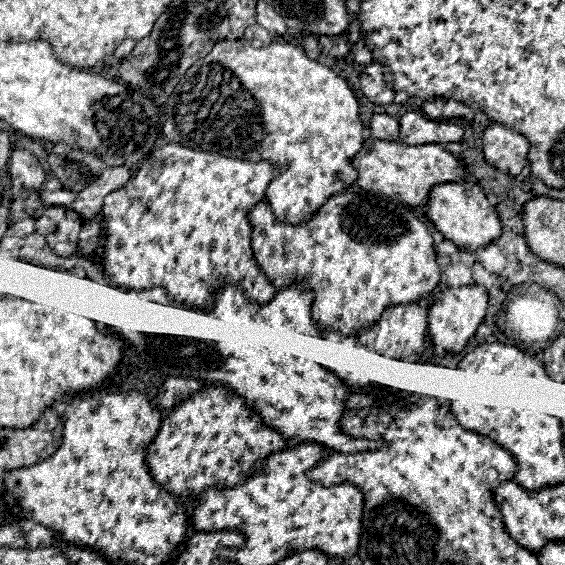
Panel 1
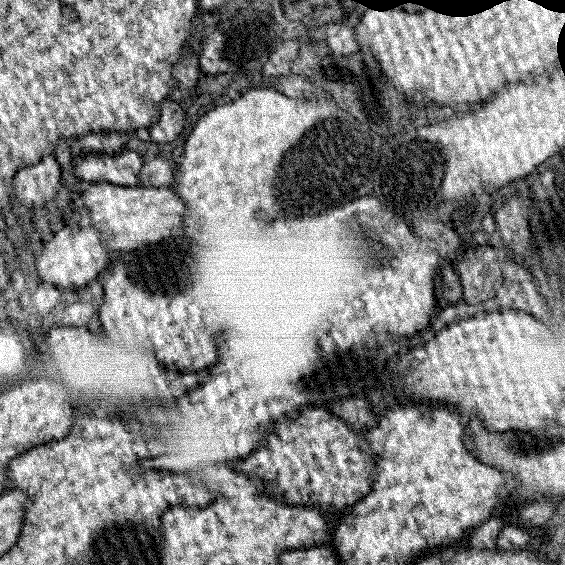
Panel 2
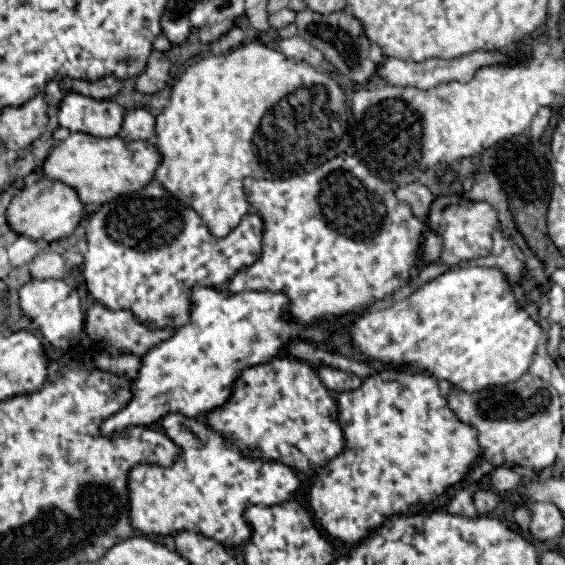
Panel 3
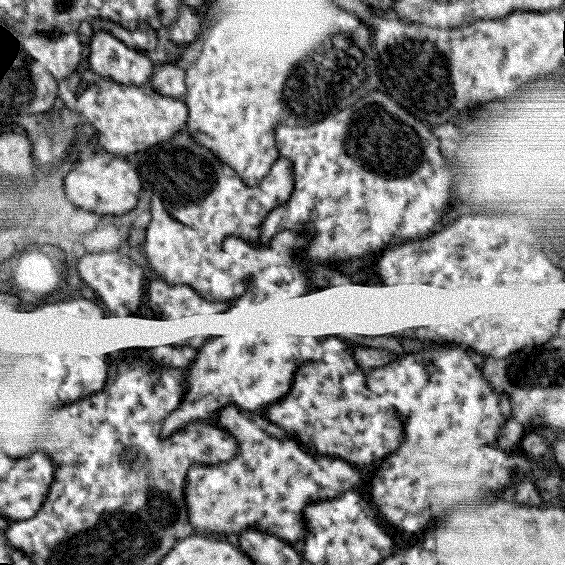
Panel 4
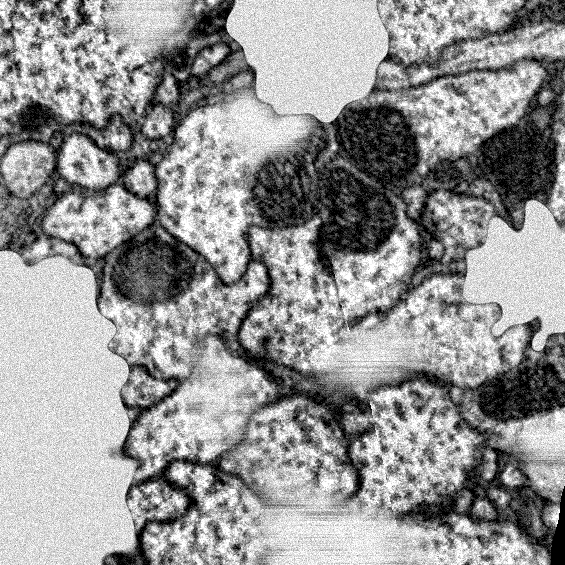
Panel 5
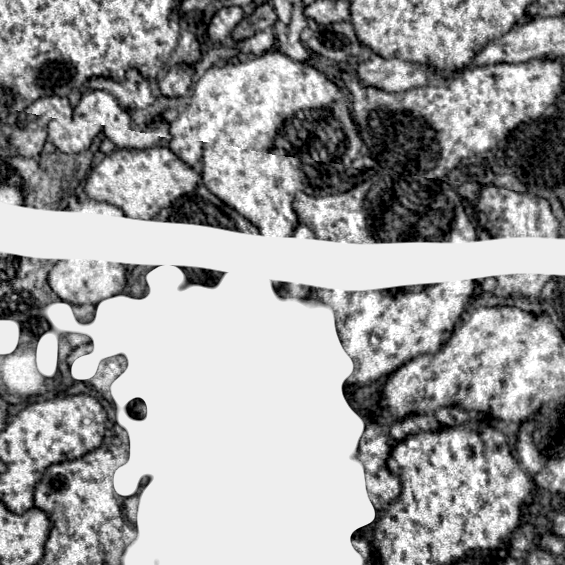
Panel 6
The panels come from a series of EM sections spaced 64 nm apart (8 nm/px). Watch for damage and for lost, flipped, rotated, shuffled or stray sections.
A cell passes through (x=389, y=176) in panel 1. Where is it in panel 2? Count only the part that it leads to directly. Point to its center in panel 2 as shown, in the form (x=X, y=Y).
(x=131, y=218)

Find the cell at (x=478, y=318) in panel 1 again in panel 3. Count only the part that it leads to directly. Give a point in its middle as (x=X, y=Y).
(x=53, y=305)

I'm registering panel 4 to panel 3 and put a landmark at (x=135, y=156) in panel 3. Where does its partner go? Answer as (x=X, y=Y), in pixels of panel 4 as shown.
(x=168, y=109)

